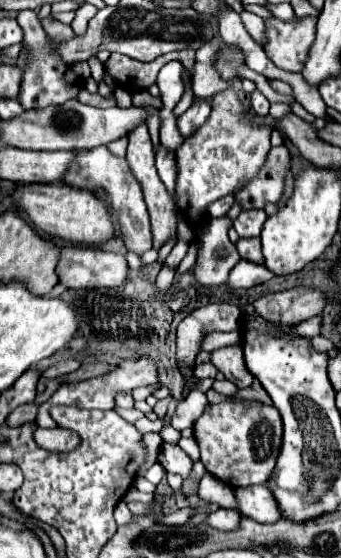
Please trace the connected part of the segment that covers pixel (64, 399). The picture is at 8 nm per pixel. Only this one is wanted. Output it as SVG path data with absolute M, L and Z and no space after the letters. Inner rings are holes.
M126 359L122 363L118 363L118 369L104 375L104 377L94 377L88 381L76 381L70 385L62 385L48 401L44 401L38 409L38 417L36 423L38 427L56 427L56 421L50 417L50 409L54 405L68 405L68 407L78 407L78 409L114 409L114 395L124 391L124 393L132 393L132 389L142 387L142 385L156 385L158 383L158 373L156 373L156 365L148 359Z

